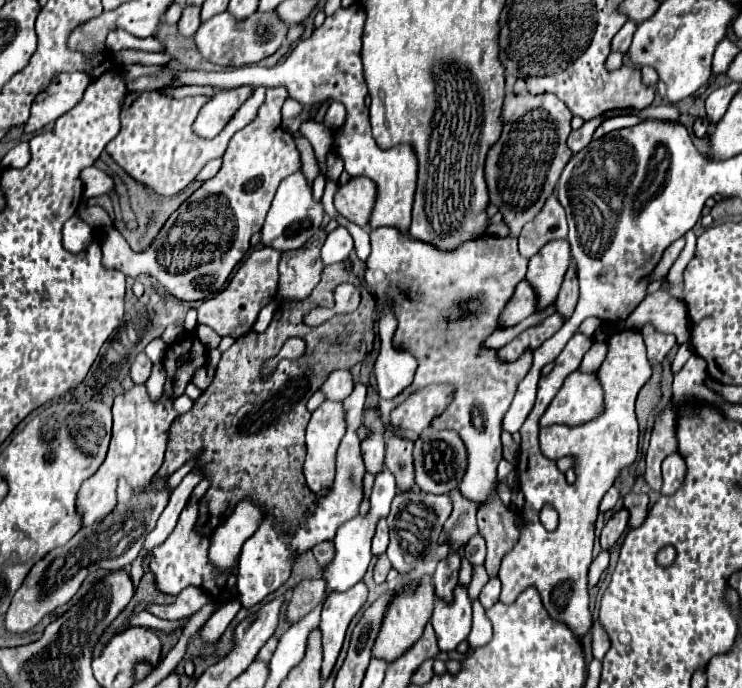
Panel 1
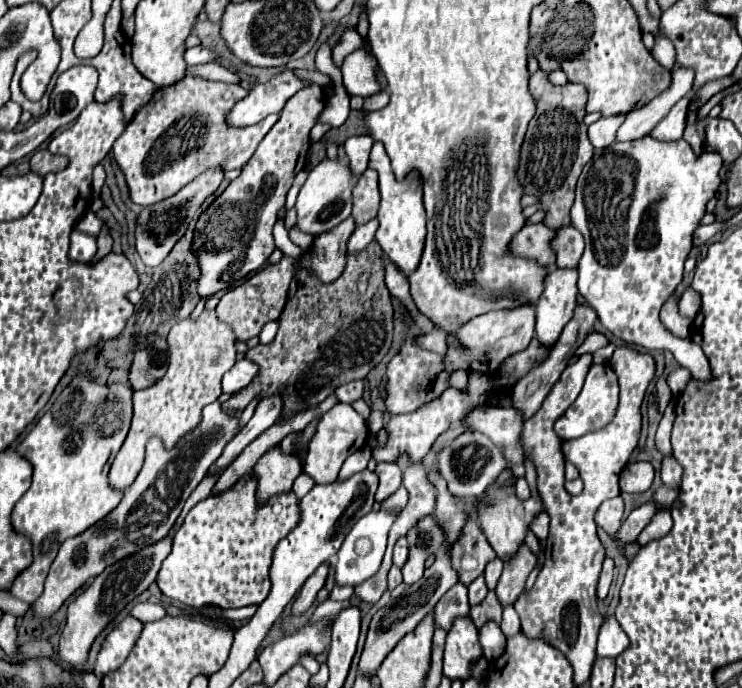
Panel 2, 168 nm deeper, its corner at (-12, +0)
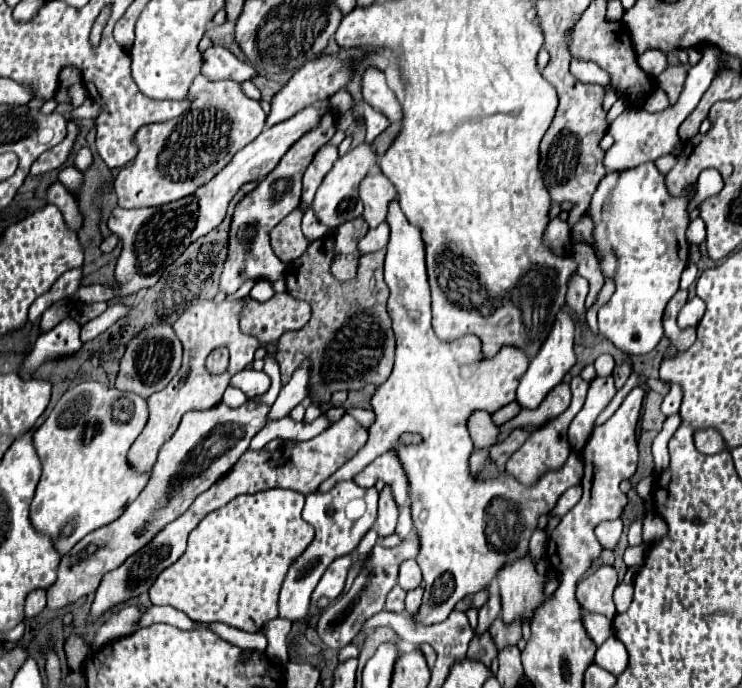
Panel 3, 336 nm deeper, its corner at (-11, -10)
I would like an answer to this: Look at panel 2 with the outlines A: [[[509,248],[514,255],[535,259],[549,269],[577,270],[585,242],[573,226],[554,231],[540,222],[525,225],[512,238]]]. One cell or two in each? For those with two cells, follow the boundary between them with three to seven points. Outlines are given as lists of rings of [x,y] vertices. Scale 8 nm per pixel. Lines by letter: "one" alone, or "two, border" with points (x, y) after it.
A: two, border (557, 231), (550, 244), (555, 253), (556, 259), (554, 264), (556, 266)

